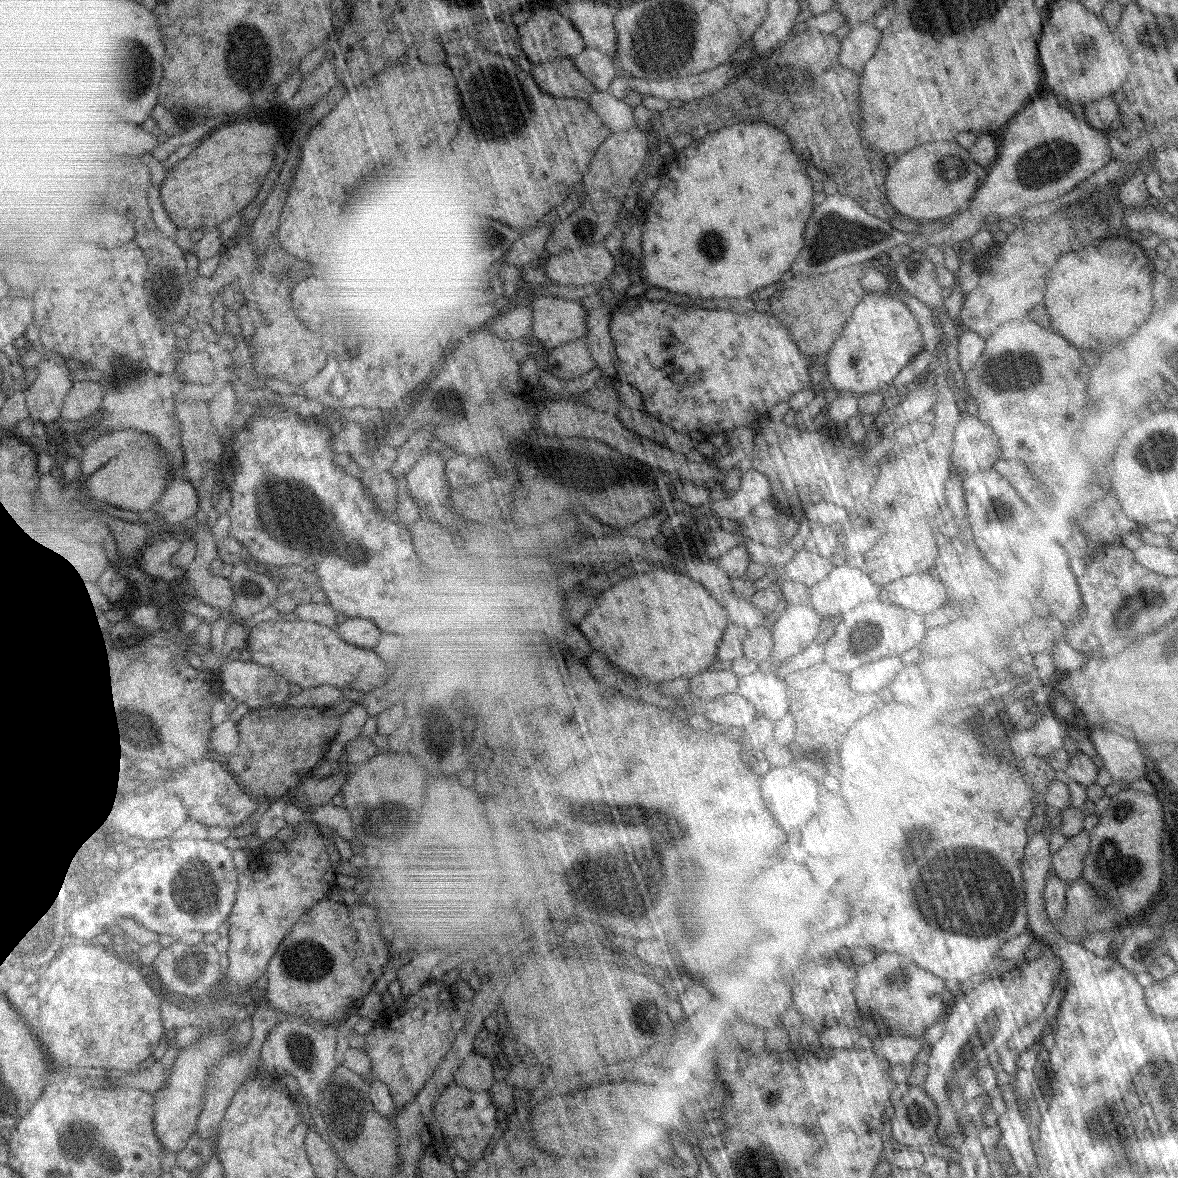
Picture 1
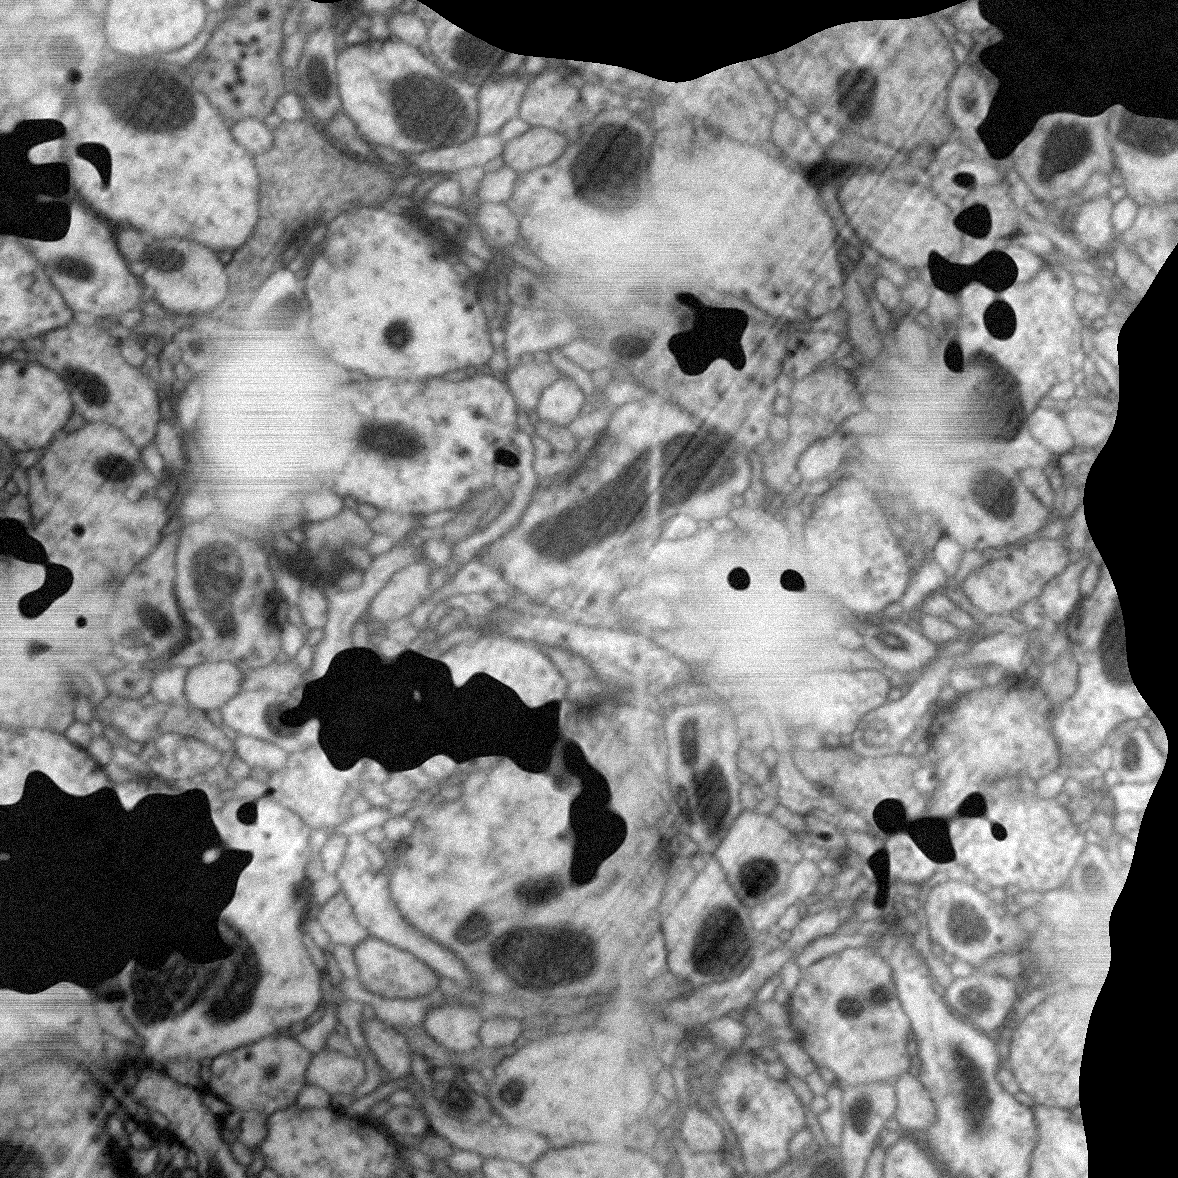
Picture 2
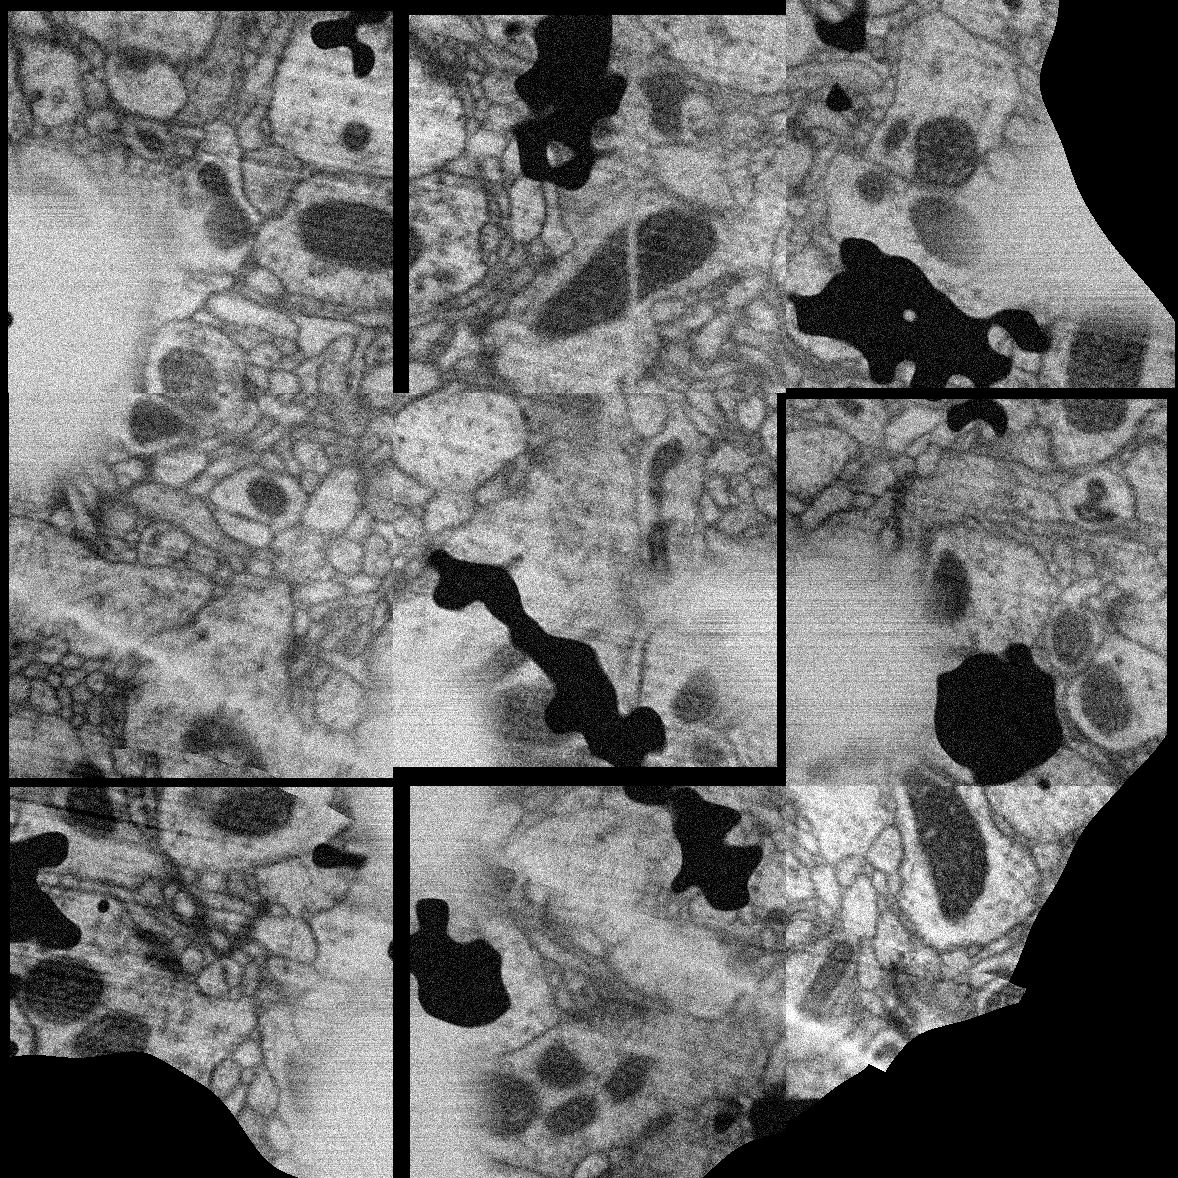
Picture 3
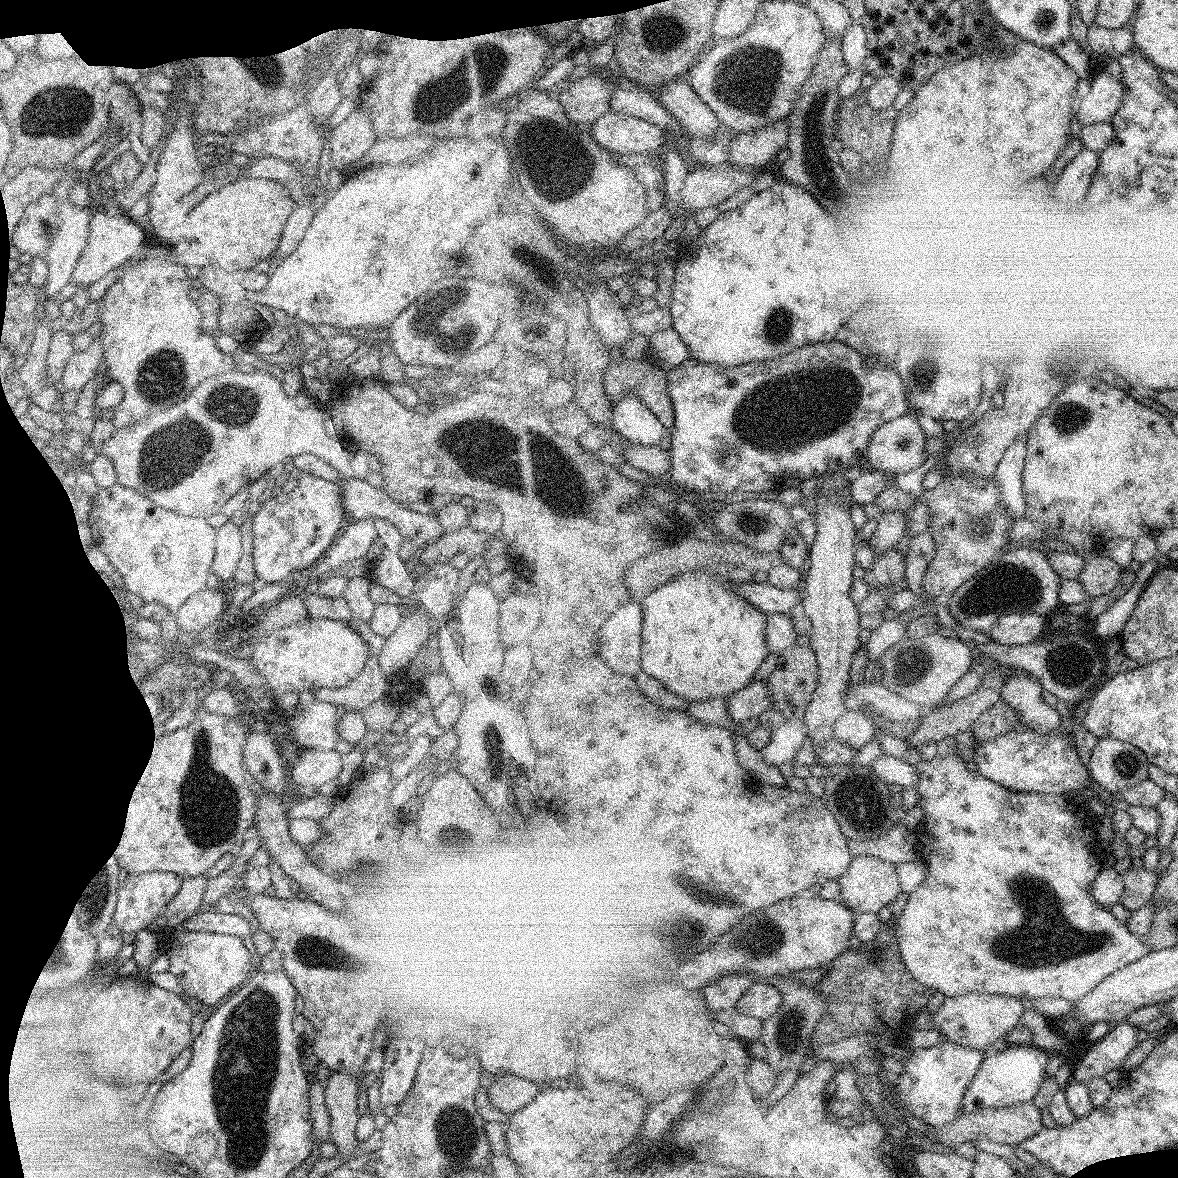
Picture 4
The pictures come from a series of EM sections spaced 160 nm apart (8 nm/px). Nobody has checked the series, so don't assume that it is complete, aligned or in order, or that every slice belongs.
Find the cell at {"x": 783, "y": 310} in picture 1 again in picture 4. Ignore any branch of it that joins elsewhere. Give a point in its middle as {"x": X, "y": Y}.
{"x": 873, "y": 332}

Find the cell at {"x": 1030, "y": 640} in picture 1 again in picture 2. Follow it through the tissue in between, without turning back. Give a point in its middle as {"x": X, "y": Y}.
{"x": 140, "y": 724}

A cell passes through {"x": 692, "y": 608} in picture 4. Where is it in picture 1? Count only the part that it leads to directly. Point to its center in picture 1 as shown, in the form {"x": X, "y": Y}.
{"x": 662, "y": 625}

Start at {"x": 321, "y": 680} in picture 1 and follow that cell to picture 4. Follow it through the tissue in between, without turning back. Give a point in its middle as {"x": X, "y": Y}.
{"x": 314, "y": 653}

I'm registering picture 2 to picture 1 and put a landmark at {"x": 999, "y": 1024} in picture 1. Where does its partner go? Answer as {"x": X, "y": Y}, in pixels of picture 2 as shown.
{"x": 162, "y": 1105}

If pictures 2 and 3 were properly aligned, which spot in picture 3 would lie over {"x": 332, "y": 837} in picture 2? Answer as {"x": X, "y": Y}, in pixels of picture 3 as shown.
{"x": 322, "y": 617}

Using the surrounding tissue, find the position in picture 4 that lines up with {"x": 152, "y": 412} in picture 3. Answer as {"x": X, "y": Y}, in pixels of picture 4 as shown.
{"x": 1018, "y": 574}

